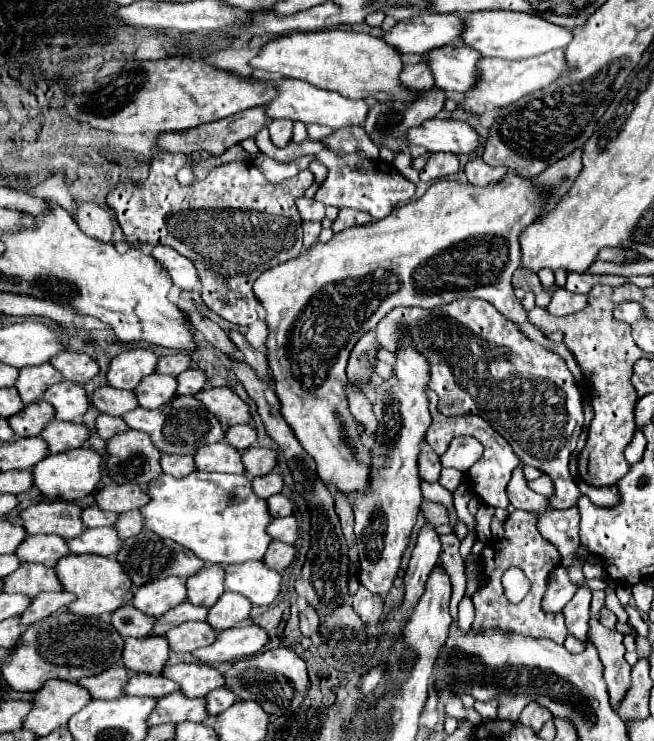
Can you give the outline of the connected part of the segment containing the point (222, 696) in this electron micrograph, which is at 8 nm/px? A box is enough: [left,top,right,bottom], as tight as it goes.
[206,687,238,715]

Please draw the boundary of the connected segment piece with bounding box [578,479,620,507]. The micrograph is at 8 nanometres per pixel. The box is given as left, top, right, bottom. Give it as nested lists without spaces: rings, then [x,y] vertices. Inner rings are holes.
[[[578,479],[578,489],[582,495],[590,497],[590,501],[598,507],[614,507],[618,503],[618,489],[616,485],[610,485],[610,487],[594,487],[594,485],[588,485],[584,483],[582,479]]]

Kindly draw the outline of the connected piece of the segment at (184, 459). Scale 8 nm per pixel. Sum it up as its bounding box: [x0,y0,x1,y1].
[160,455,196,479]

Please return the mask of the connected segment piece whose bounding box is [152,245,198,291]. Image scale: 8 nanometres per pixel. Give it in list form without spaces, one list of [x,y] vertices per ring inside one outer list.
[[[156,245],[152,251],[152,257],[162,265],[162,269],[170,275],[172,285],[180,289],[196,289],[198,287],[198,273],[190,259],[182,257],[178,251],[166,245]]]

